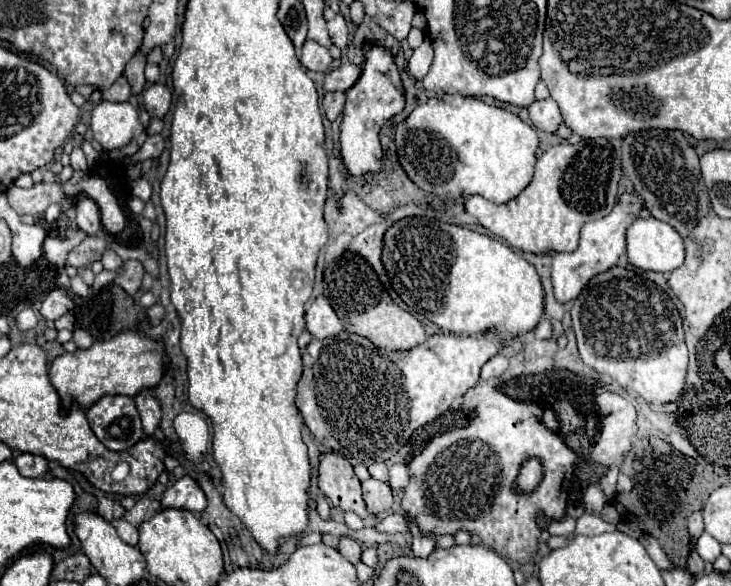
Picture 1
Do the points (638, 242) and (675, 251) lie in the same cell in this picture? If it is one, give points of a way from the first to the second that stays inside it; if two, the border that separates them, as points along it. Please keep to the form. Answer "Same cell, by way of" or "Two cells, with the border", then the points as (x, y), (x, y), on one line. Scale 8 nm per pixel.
Same cell, by way of (654, 252)

